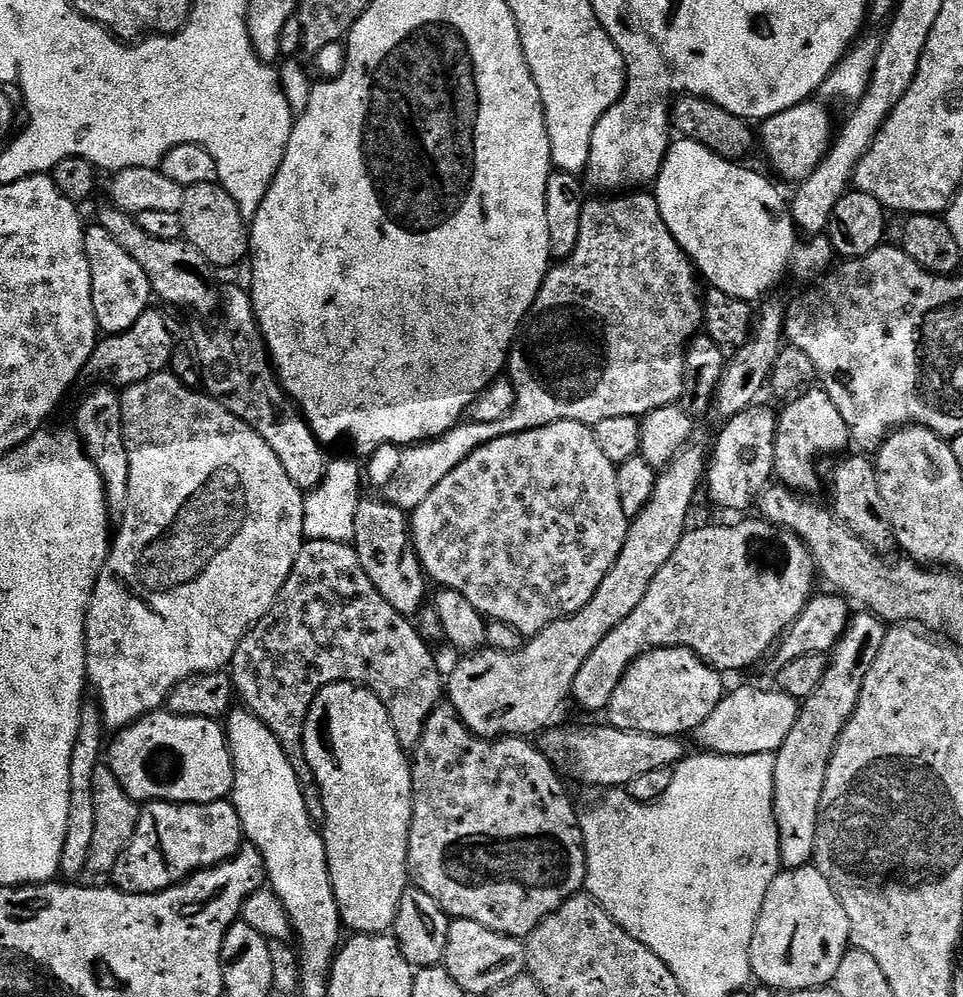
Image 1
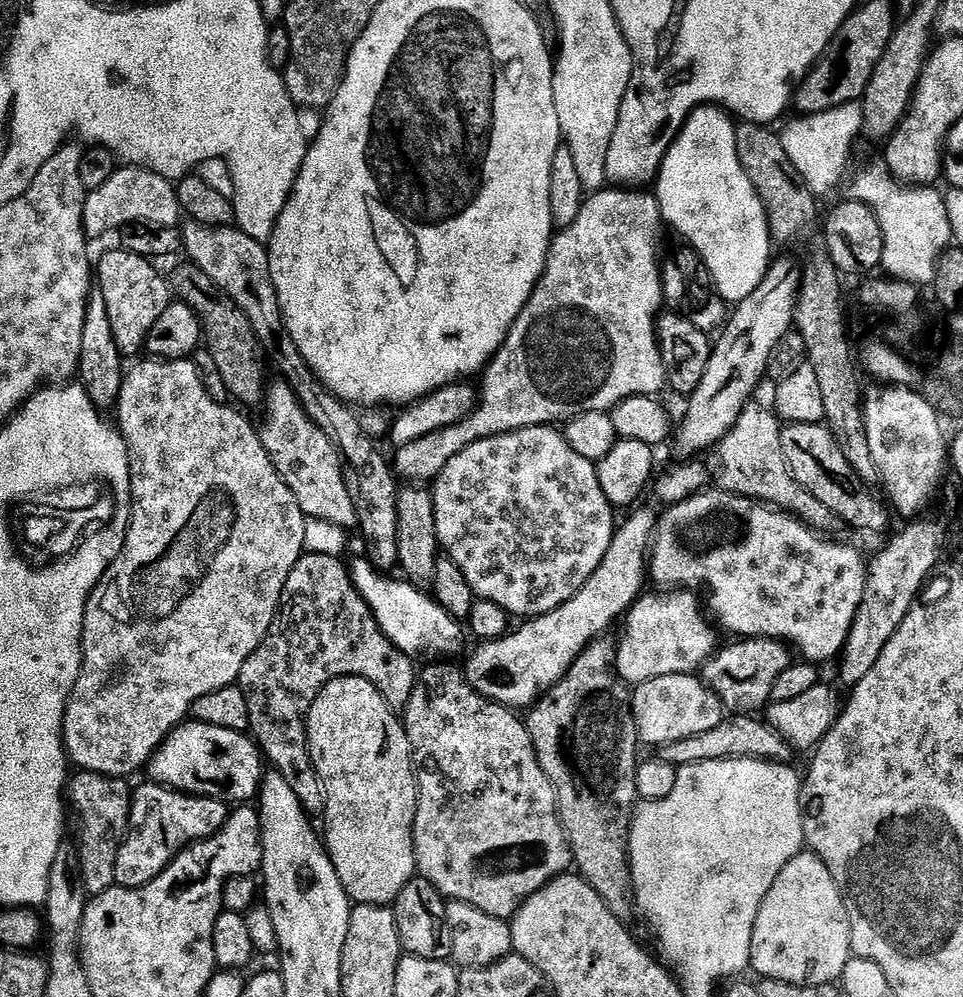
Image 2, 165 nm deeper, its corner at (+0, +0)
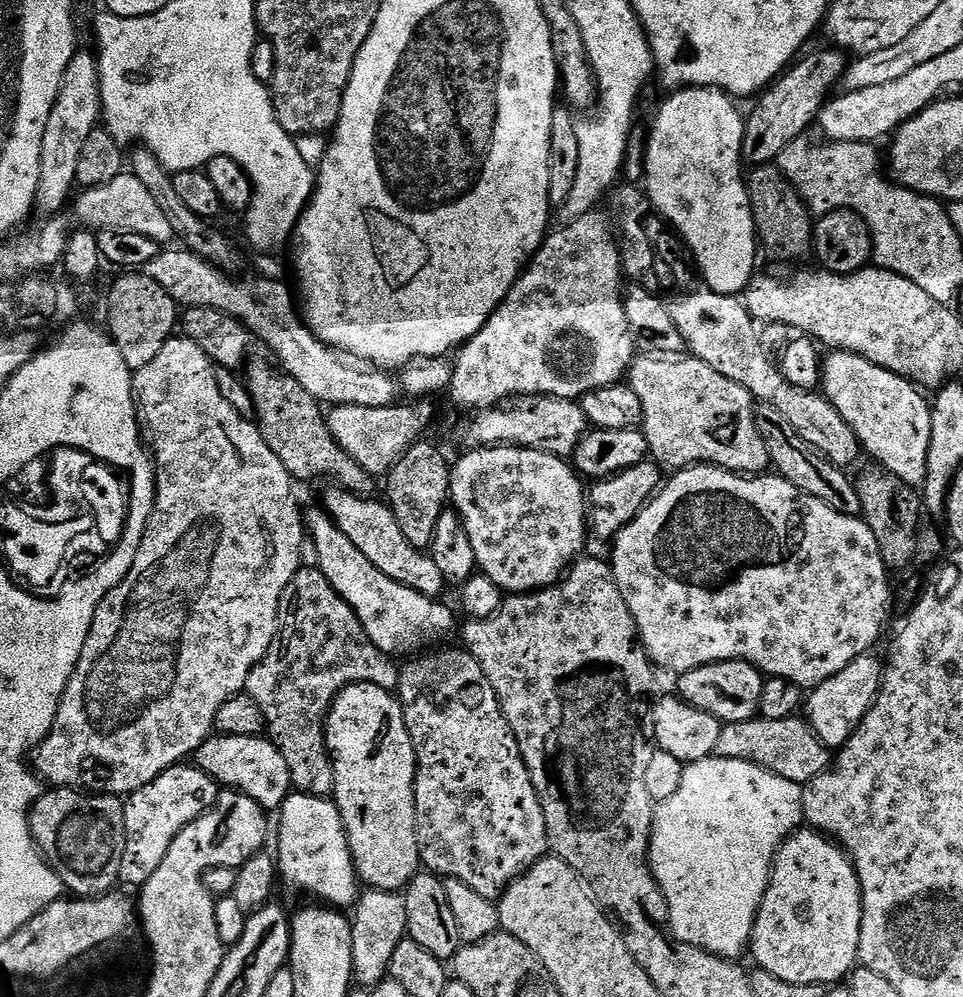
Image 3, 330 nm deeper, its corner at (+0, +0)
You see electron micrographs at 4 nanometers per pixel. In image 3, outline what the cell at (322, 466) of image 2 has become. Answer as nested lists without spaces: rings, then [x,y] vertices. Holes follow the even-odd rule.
[[[328,486],[324,492],[324,512],[331,517],[338,530],[346,534],[354,546],[358,548],[382,572],[394,582],[410,587],[424,596],[439,597],[440,591],[446,588],[444,575],[438,566],[434,566],[431,555],[416,549],[403,537],[398,522],[387,503],[365,498],[354,492],[345,492],[339,486]]]

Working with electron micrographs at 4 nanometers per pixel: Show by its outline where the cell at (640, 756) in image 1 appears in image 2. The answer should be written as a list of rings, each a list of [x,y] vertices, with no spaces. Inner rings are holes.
[[[752,714],[729,715],[714,730],[706,730],[706,734],[694,734],[694,738],[682,738],[678,742],[670,742],[659,749],[659,759],[675,764],[677,769],[687,764],[698,762],[714,762],[715,760],[775,760],[791,761],[793,749],[767,723],[760,721]]]

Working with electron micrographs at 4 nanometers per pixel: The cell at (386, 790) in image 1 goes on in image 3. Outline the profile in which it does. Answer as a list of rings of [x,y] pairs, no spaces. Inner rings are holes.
[[[348,684],[341,688],[328,710],[326,752],[334,770],[332,796],[344,823],[357,877],[377,892],[400,892],[422,865],[416,837],[416,751],[399,699],[389,689],[373,684]]]

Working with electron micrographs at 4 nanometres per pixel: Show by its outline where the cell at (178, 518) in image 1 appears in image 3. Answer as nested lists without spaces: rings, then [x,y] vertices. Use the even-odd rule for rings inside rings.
[[[183,334],[173,335],[149,364],[135,369],[132,394],[138,401],[138,419],[143,431],[147,439],[148,436],[152,439],[150,452],[156,469],[156,500],[152,504],[152,513],[142,534],[138,554],[134,554],[134,562],[126,578],[122,578],[122,582],[118,582],[118,586],[114,586],[114,590],[110,590],[106,598],[102,598],[92,619],[90,634],[82,646],[76,669],[72,671],[60,699],[52,729],[47,738],[34,749],[30,764],[45,785],[127,798],[142,786],[154,782],[154,778],[158,778],[158,774],[162,774],[167,768],[175,768],[187,761],[184,759],[187,756],[189,759],[213,735],[216,715],[222,702],[245,691],[250,670],[268,652],[268,647],[276,636],[280,623],[280,599],[286,586],[290,586],[294,574],[302,567],[300,551],[306,539],[305,517],[296,505],[296,496],[292,493],[294,478],[288,473],[286,466],[278,462],[278,454],[274,454],[274,450],[266,446],[259,427],[251,419],[243,420],[236,413],[235,406],[224,397],[224,392],[216,381],[215,371],[217,369],[212,359],[205,354],[202,346]]]

